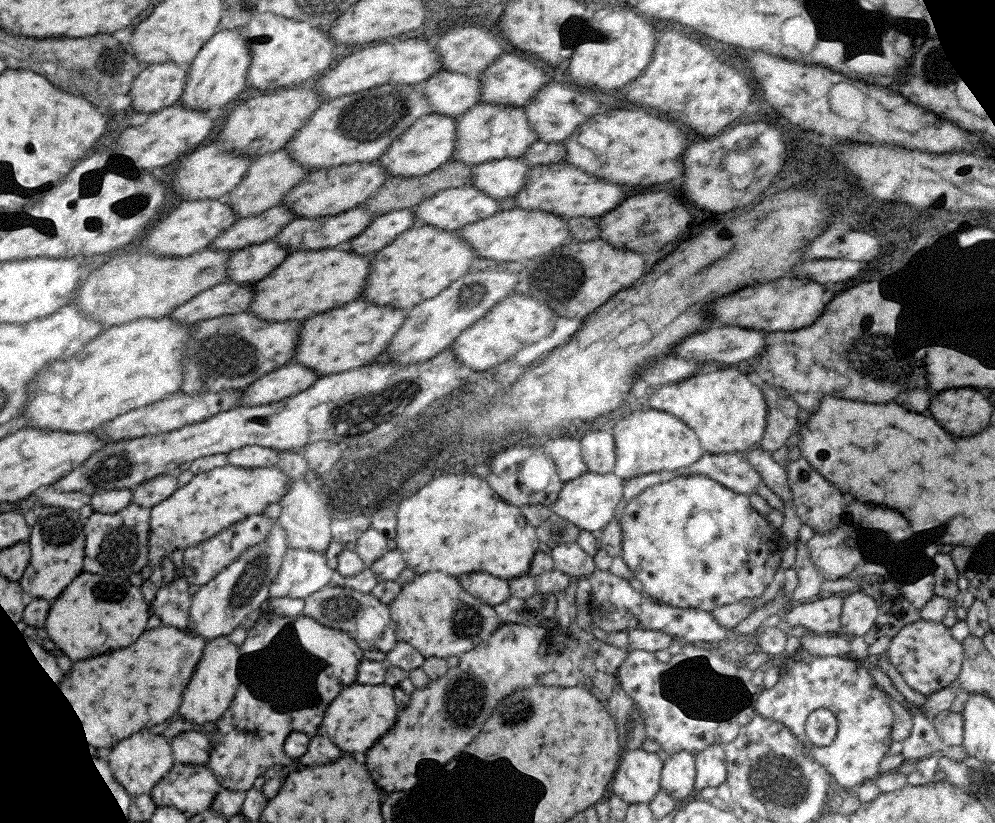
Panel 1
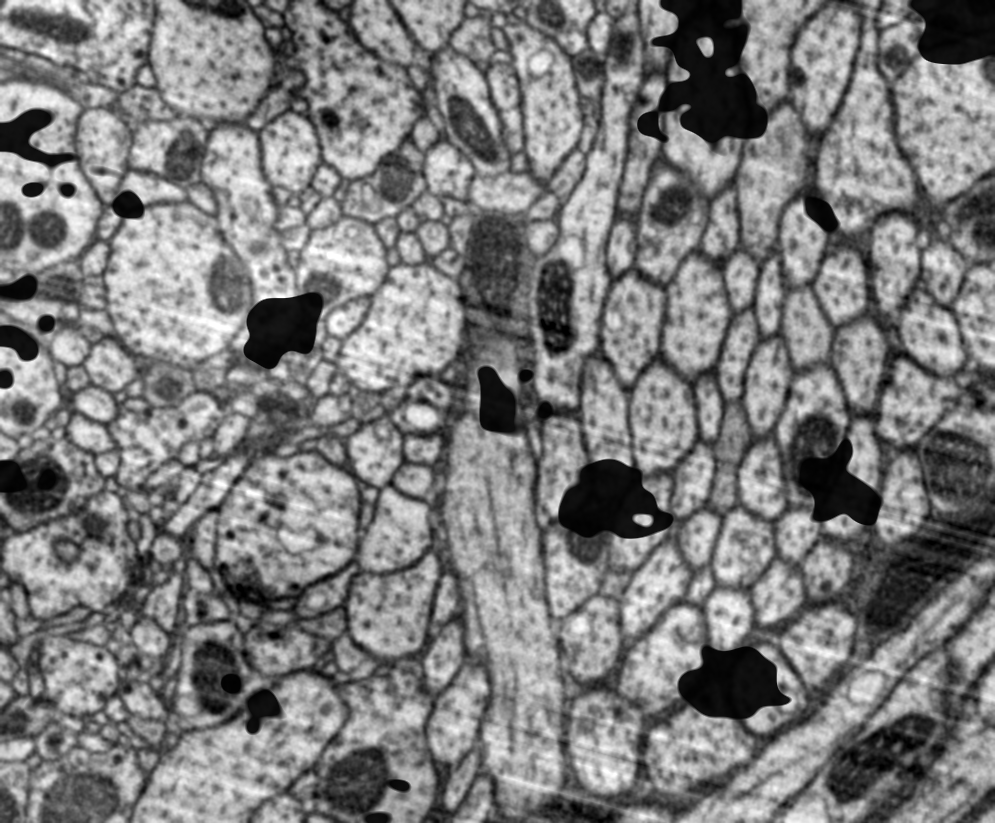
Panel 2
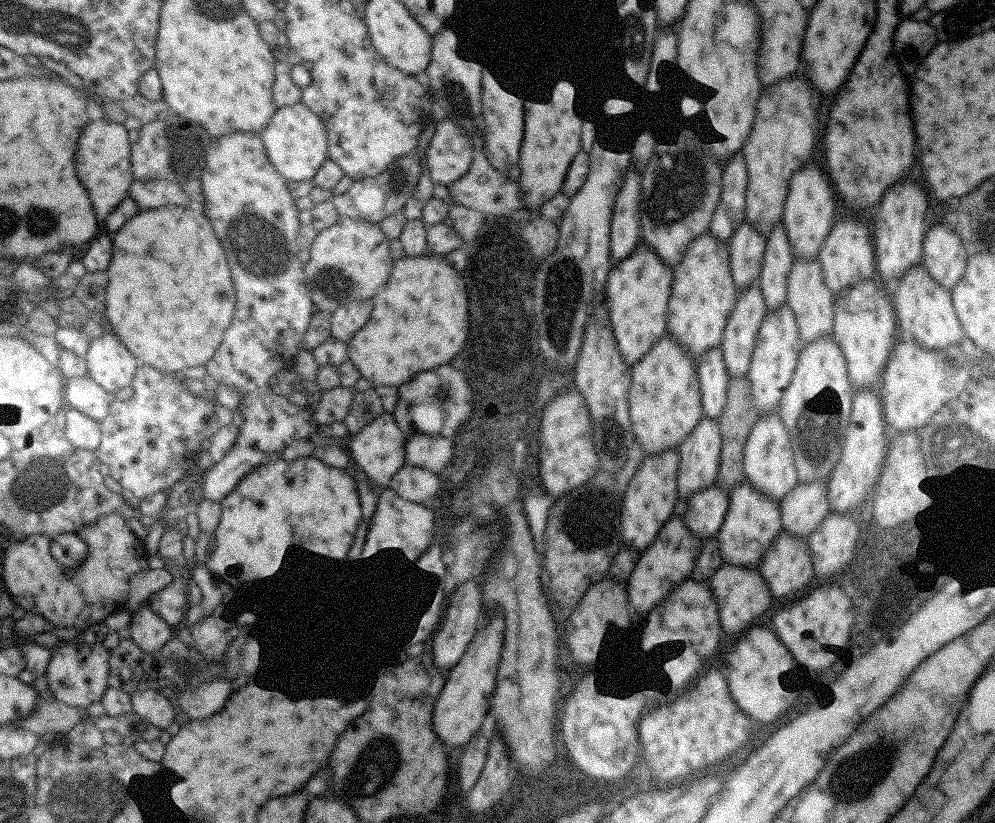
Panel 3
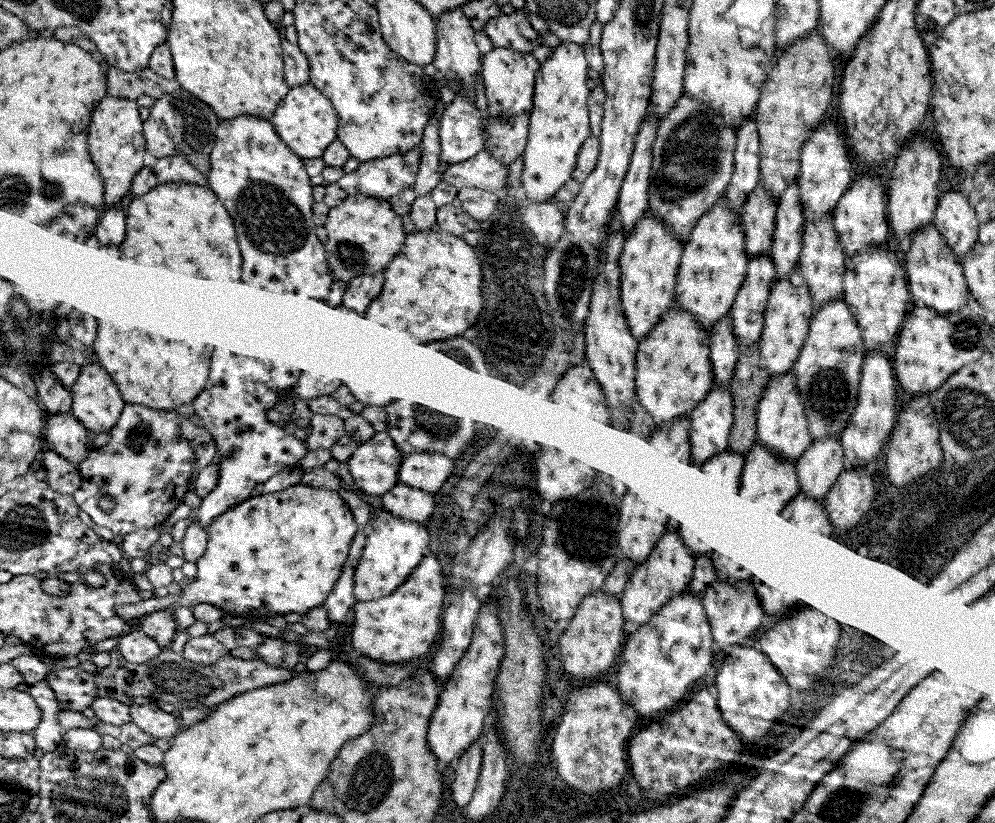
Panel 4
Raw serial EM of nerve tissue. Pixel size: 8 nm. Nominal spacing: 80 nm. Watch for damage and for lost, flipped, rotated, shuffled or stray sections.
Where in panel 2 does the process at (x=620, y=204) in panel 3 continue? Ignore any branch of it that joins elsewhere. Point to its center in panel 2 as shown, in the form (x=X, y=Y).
(x=620, y=247)

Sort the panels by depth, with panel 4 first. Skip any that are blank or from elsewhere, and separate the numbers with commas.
4, 3, 1, 2

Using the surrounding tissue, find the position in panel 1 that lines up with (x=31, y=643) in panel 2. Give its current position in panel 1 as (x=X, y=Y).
(x=921, y=715)

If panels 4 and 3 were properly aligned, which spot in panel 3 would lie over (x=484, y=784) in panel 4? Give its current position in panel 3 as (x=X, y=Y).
(x=494, y=759)

